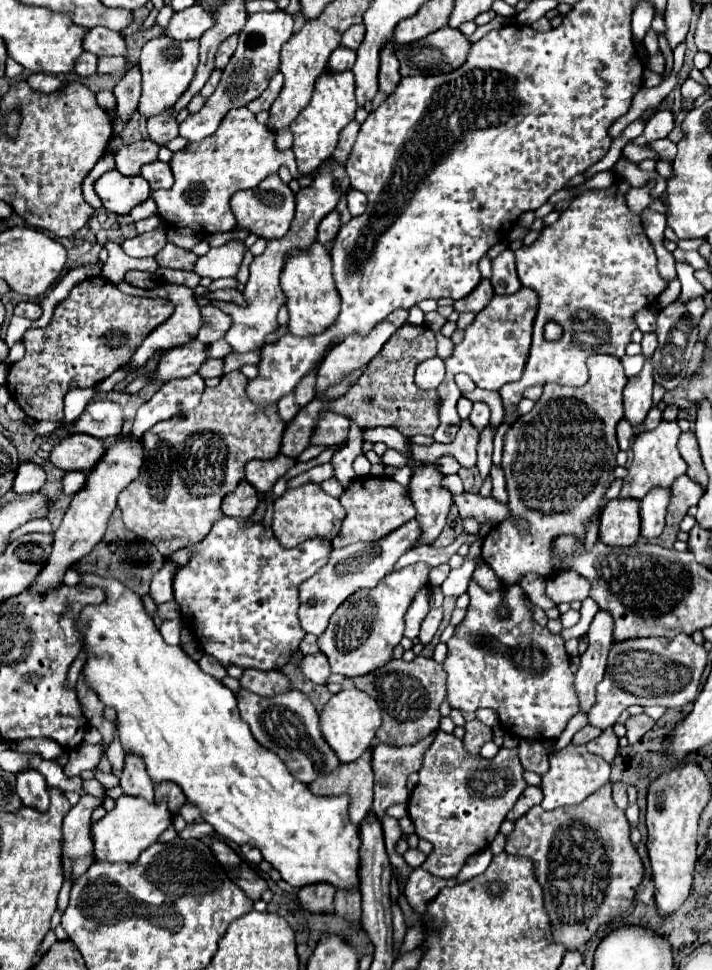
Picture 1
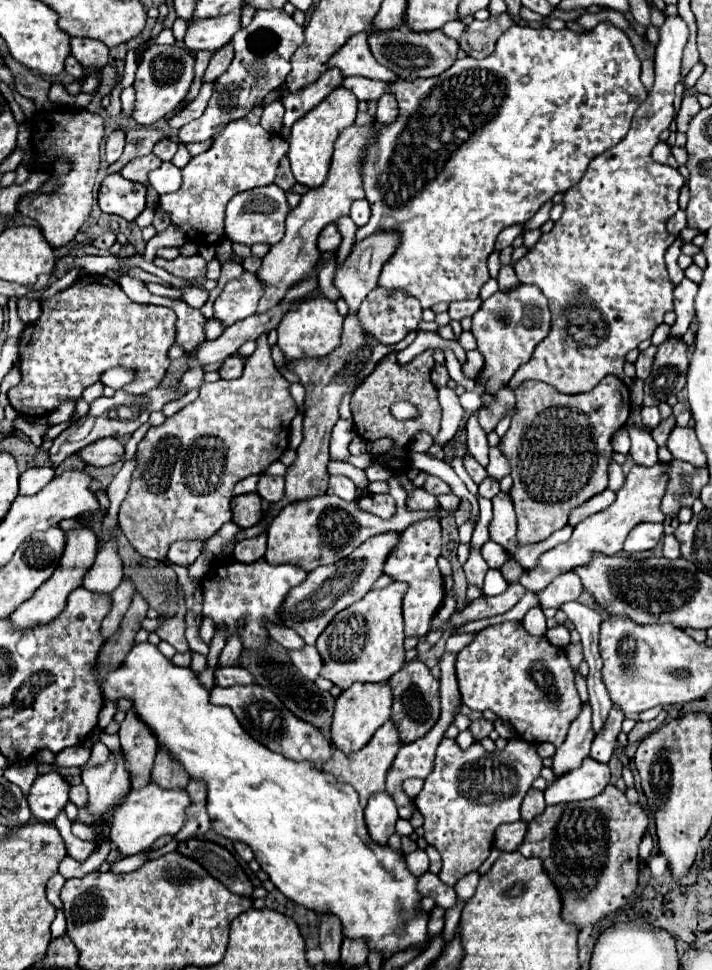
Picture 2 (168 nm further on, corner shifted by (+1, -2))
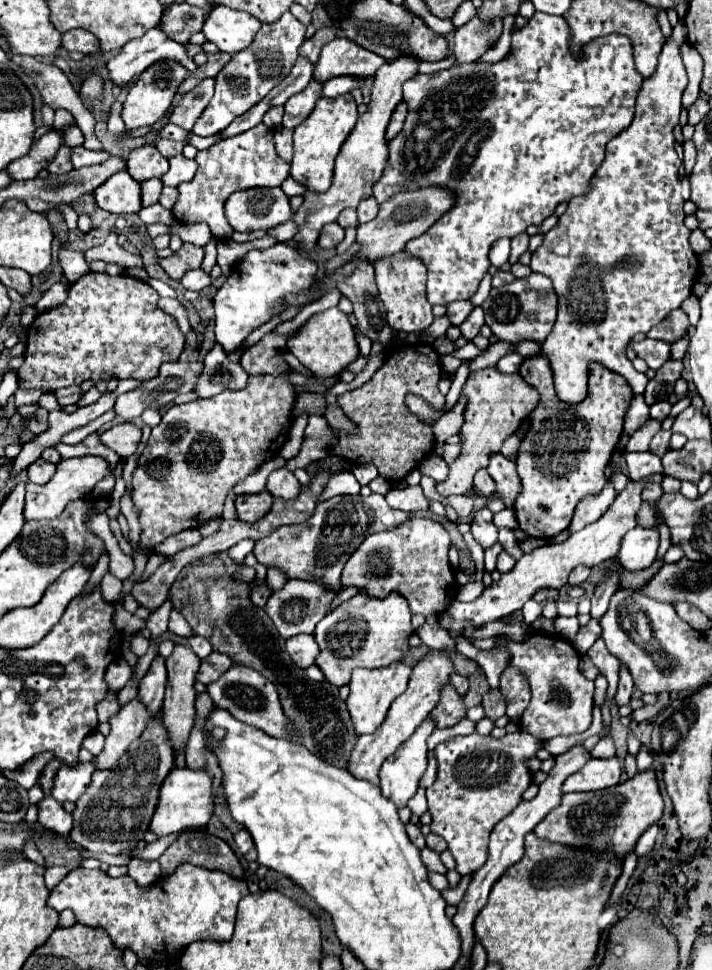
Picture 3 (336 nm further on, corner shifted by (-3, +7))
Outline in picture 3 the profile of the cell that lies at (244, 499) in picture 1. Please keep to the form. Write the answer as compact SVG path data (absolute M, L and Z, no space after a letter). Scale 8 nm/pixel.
M261 491L261 493L253 493L253 495L239 495L235 499L237 515L241 521L247 521L247 523L259 521L271 509L271 501L273 501L273 497L269 491Z

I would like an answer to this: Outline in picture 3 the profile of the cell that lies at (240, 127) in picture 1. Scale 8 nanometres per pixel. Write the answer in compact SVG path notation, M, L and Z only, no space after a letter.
M259 123L235 137L221 139L209 149L199 151L195 161L199 165L195 177L187 183L179 183L177 187L179 197L173 207L173 215L179 223L207 223L211 233L219 239L233 235L233 227L227 223L223 213L223 205L231 193L251 187L277 187L289 177L289 163L277 155L273 129L269 129L265 123Z

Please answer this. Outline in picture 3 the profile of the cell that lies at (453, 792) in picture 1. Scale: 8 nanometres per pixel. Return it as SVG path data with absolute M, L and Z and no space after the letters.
M523 729L509 733L503 739L483 737L479 733L473 733L467 737L453 737L435 747L437 779L427 789L429 813L433 817L431 833L435 833L447 841L449 851L455 857L455 869L459 873L463 873L463 875L473 873L479 867L483 867L483 863L487 861L489 833L499 819L507 817L523 801L523 791L531 785L531 771L529 771L527 763L531 759L535 759L535 753L539 751L539 747L541 747L541 741Z

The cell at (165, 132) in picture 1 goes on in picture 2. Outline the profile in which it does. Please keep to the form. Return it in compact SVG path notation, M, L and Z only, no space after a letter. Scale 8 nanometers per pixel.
M167 138L159 140L159 142L155 144L155 148L153 148L153 154L155 154L159 160L163 160L163 162L171 160L171 158L175 156L175 152L177 152L177 144L175 144L173 140L167 140Z

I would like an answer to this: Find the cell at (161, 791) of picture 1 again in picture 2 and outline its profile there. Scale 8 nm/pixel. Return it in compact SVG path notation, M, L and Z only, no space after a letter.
M157 748L151 780L161 788L185 788L189 776L183 772L183 768L179 768L179 764L171 760L171 756L167 756L167 752L163 752L163 748Z

